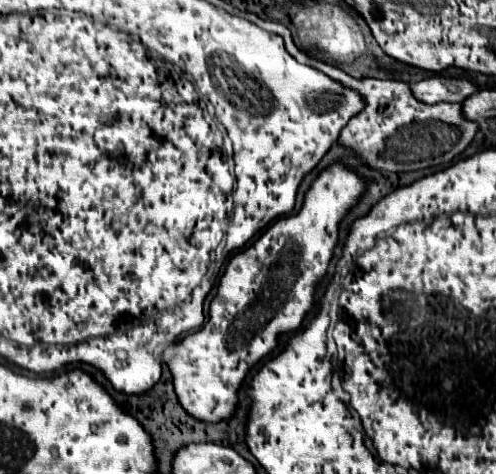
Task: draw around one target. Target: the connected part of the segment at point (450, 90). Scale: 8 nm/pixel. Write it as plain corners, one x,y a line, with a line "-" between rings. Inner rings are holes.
431,76
431,78
411,84
411,94
423,104
461,102
465,100
465,96
471,96
473,92
477,92
477,86
463,78

